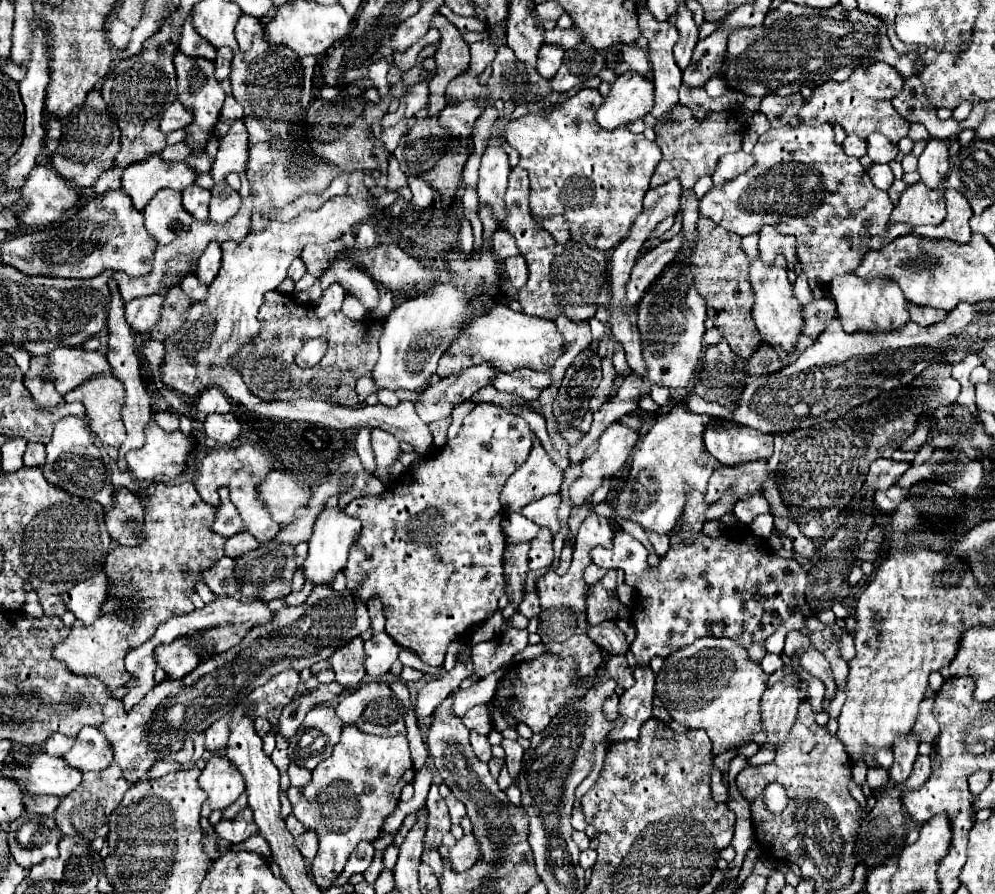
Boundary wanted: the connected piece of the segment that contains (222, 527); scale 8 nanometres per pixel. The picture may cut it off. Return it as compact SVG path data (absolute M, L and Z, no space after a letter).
M219 489L219 495L221 495L221 505L217 509L217 515L215 515L211 529L219 535L225 535L225 537L243 531L241 517L239 517L235 505L231 503L231 499L227 497L227 489Z

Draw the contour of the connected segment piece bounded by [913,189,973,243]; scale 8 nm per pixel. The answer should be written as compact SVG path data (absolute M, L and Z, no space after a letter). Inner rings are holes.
M955 189L945 191L945 201L947 201L947 217L943 219L943 223L919 225L919 227L913 227L913 233L933 241L951 239L957 243L967 243L971 239L971 229L969 229L969 219L973 215L971 205Z

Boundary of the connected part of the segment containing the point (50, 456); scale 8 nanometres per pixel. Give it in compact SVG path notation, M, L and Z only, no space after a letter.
M65 417L55 423L51 441L47 443L47 461L41 469L43 469L45 479L51 485L55 485L71 495L93 499L93 501L101 503L103 507L111 505L111 497L115 491L113 483L111 483L111 469L105 465L99 449L93 445L91 429L87 427L87 423L83 419Z

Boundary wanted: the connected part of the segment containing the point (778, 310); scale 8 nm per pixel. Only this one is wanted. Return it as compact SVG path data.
M761 257L749 261L749 283L753 289L753 309L751 317L757 325L757 331L765 343L771 343L781 349L791 349L795 341L799 339L799 331L803 327L803 319L799 317L801 303L791 293L791 283L787 279L787 269L777 265L765 265Z

